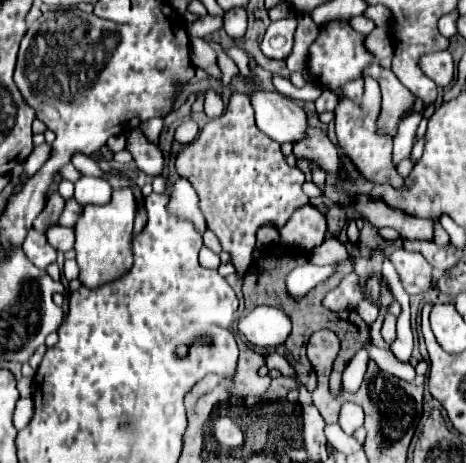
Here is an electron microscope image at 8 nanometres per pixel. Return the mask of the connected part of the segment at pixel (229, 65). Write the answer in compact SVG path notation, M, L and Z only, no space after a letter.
M209 42L210 46L216 51L217 63L220 70L223 72L222 83L229 86L231 79L238 76L239 70L234 61L224 52L223 48L216 43Z

